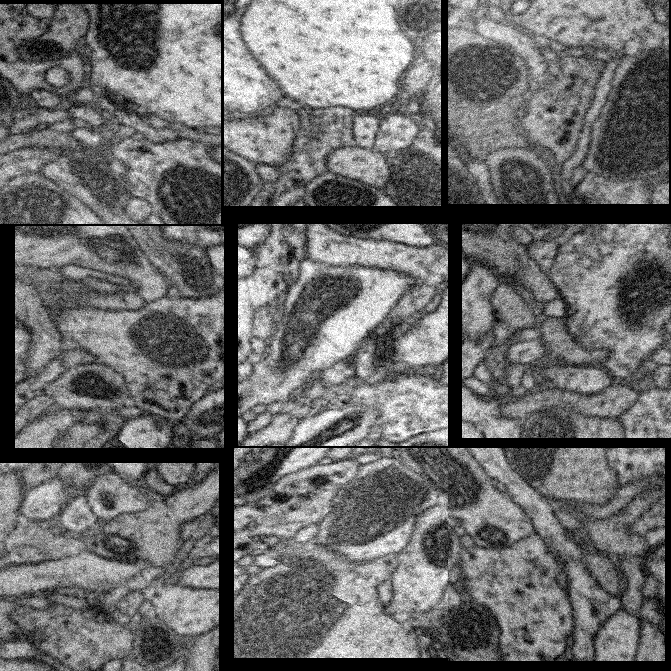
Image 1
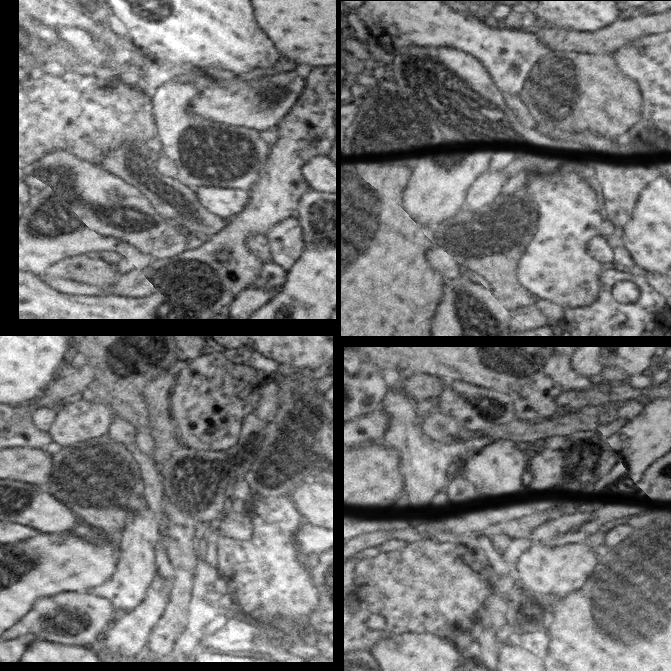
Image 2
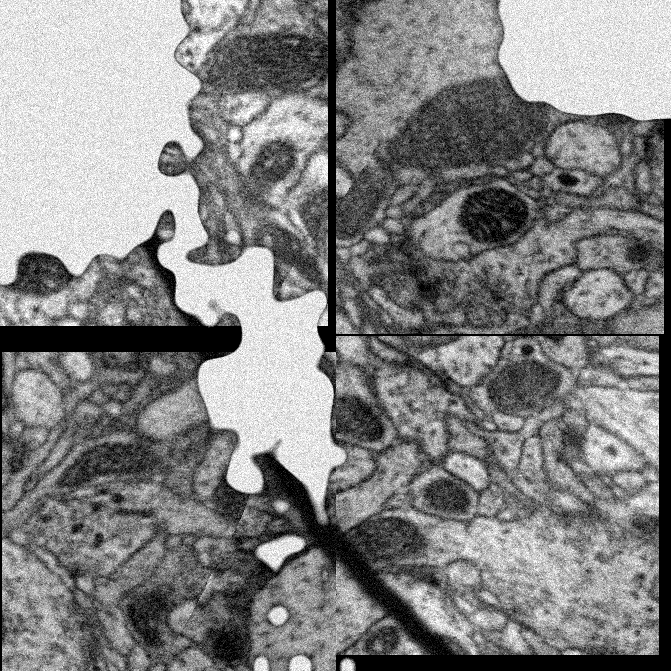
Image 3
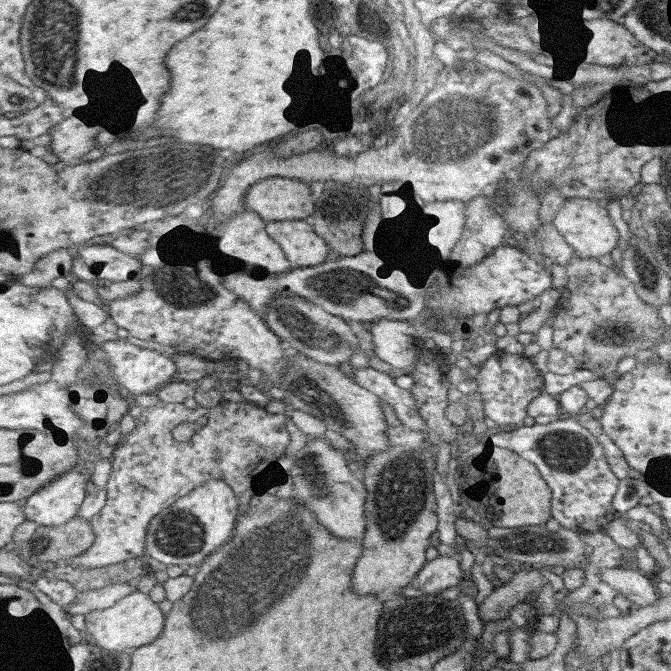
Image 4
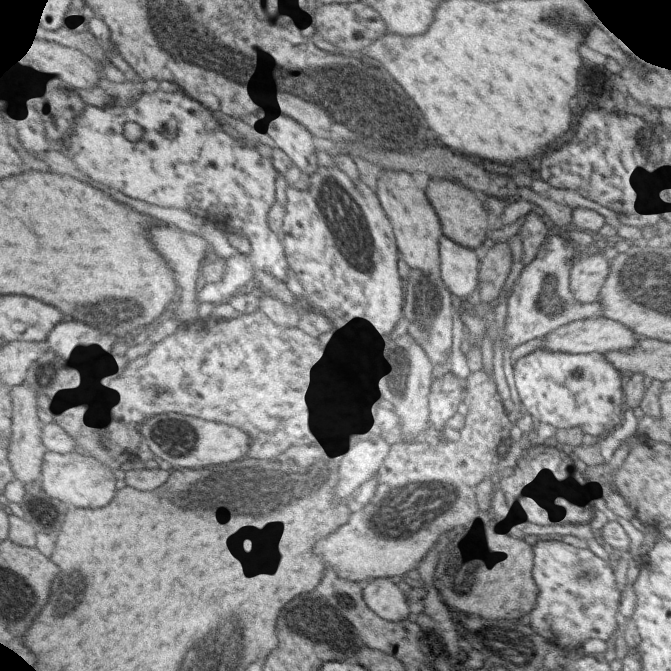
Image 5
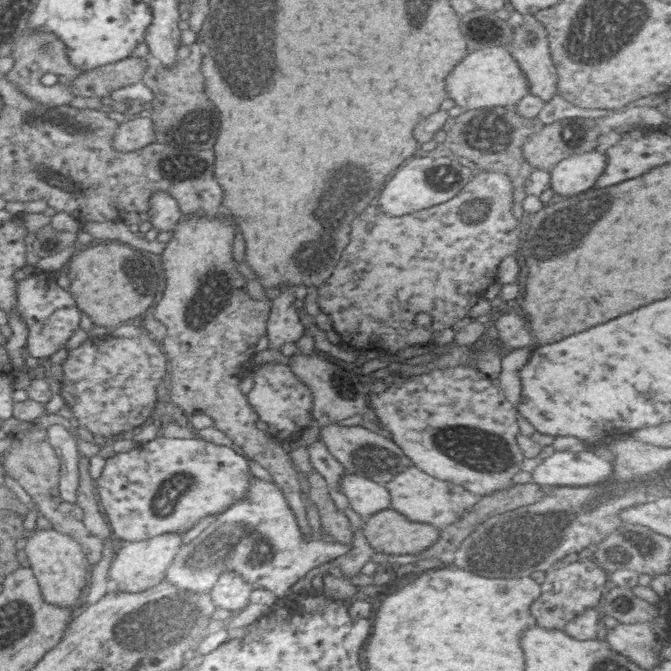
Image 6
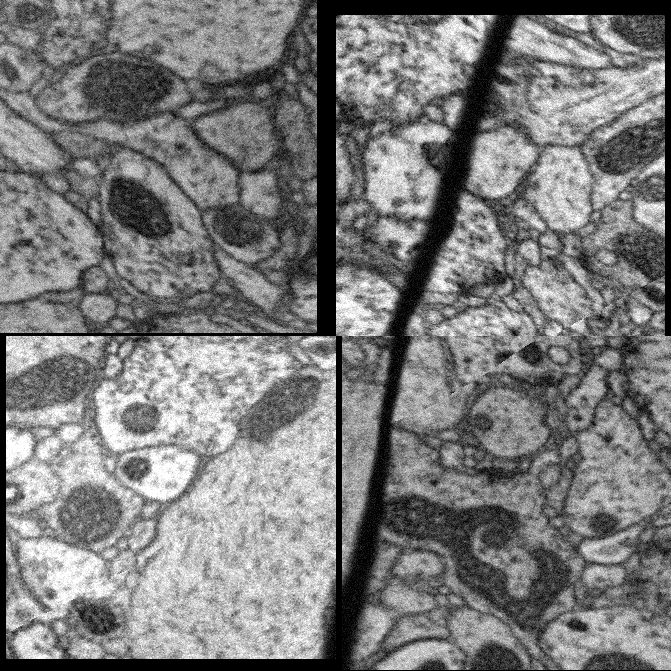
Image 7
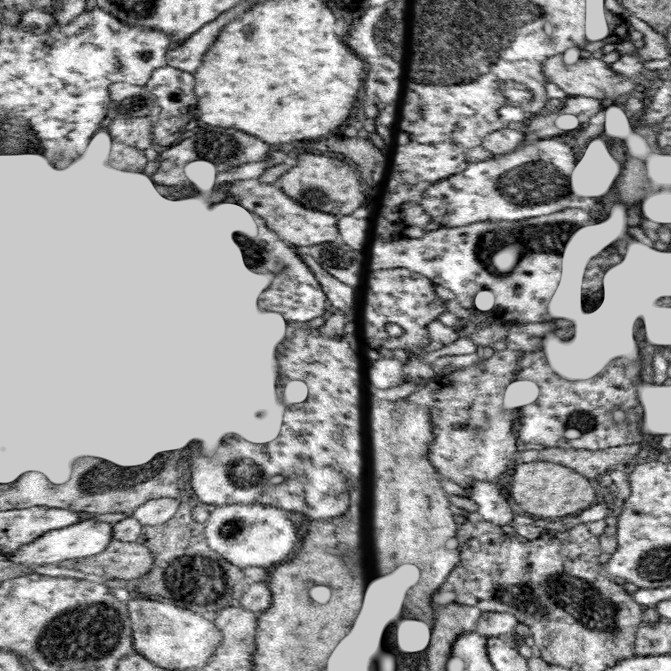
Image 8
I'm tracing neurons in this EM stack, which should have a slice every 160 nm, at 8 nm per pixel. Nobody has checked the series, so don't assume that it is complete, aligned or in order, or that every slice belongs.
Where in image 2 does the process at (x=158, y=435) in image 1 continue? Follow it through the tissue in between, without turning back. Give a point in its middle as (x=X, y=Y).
(x=499, y=469)

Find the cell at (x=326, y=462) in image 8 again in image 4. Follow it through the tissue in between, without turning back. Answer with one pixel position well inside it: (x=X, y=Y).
(x=151, y=470)

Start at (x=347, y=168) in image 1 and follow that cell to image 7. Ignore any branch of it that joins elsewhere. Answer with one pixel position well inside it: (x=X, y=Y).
(x=248, y=135)

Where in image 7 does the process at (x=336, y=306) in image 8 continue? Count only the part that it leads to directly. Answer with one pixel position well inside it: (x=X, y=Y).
(x=256, y=288)

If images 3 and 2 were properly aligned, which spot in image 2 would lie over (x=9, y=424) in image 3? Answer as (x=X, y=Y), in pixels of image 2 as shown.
(x=327, y=473)

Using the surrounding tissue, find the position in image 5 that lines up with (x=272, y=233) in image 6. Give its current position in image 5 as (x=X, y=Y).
(x=329, y=498)

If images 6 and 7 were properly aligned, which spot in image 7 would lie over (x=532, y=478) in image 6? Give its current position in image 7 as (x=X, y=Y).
(x=98, y=163)

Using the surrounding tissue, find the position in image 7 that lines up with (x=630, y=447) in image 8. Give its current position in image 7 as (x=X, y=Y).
(x=573, y=385)

